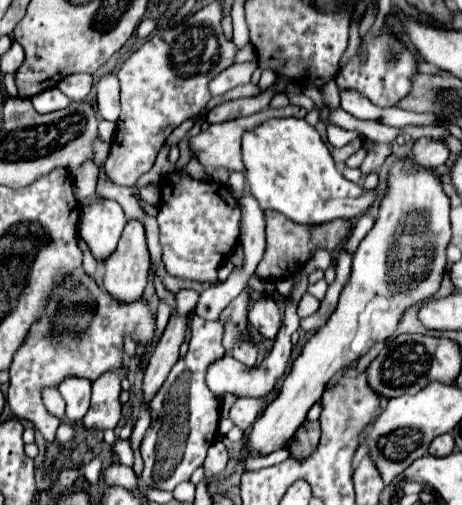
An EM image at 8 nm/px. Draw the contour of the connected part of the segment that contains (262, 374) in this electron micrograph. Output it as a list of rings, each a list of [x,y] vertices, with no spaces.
[[[300,275],[300,281],[298,285],[294,287],[292,295],[290,295],[290,301],[286,303],[284,307],[284,321],[282,321],[282,327],[276,335],[276,341],[274,341],[274,349],[272,353],[258,365],[254,367],[252,371],[248,371],[248,367],[244,367],[240,361],[236,361],[232,355],[224,355],[220,359],[216,359],[208,371],[206,371],[206,385],[208,389],[214,393],[214,395],[222,395],[226,391],[236,391],[238,397],[254,397],[254,395],[264,395],[264,393],[270,393],[276,385],[276,381],[282,377],[284,369],[286,369],[286,363],[290,359],[290,351],[292,351],[292,343],[290,343],[290,335],[298,329],[298,321],[300,317],[296,315],[296,307],[298,307],[298,301],[300,297],[306,293],[306,285],[308,285],[308,275]]]

